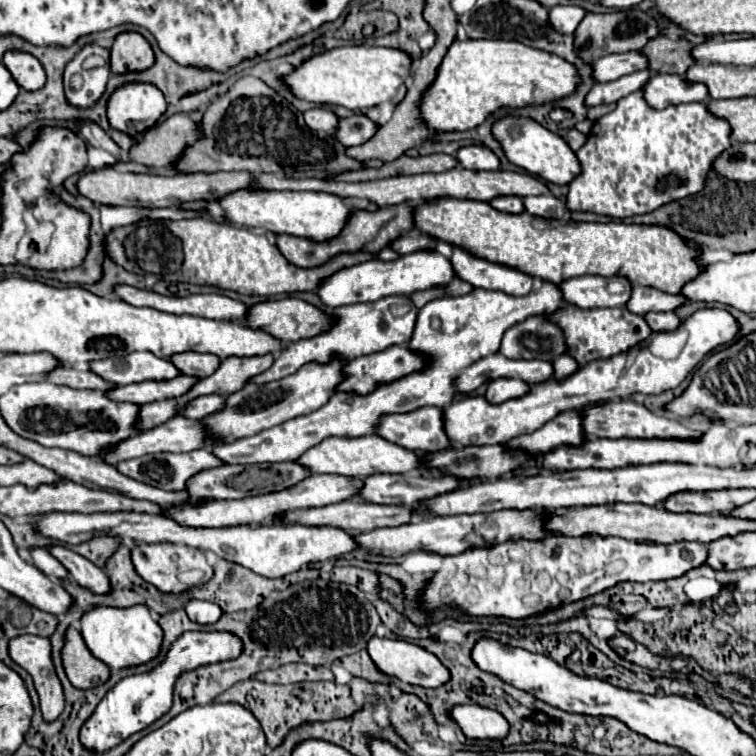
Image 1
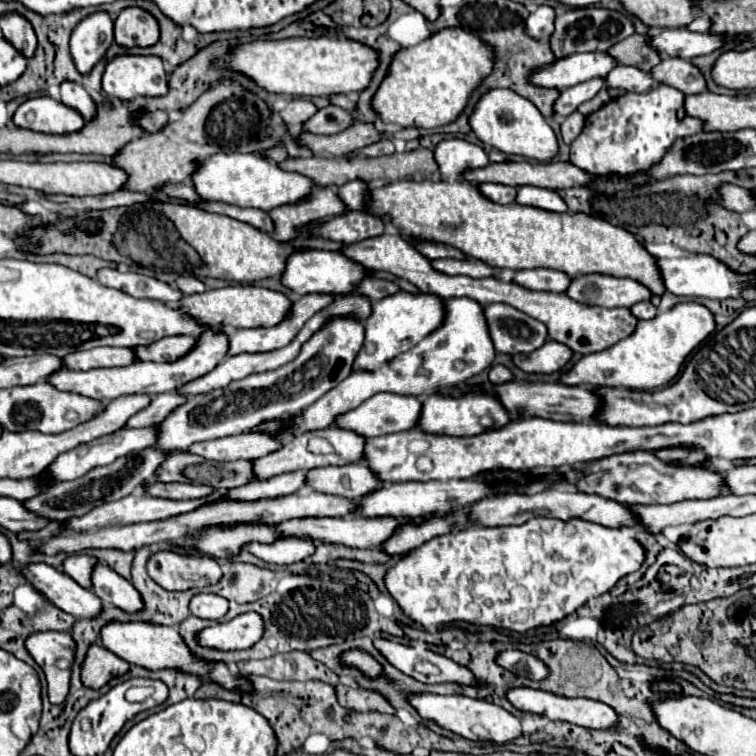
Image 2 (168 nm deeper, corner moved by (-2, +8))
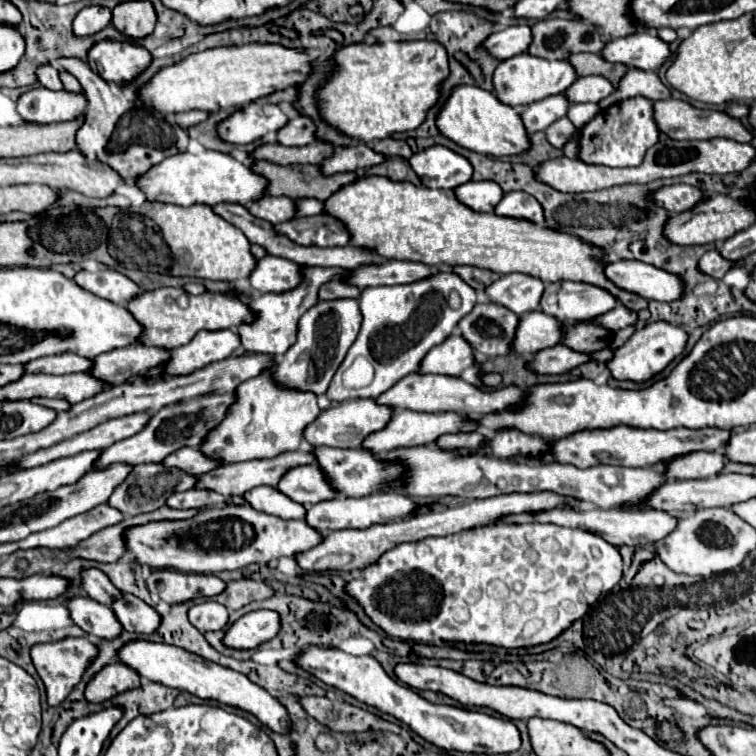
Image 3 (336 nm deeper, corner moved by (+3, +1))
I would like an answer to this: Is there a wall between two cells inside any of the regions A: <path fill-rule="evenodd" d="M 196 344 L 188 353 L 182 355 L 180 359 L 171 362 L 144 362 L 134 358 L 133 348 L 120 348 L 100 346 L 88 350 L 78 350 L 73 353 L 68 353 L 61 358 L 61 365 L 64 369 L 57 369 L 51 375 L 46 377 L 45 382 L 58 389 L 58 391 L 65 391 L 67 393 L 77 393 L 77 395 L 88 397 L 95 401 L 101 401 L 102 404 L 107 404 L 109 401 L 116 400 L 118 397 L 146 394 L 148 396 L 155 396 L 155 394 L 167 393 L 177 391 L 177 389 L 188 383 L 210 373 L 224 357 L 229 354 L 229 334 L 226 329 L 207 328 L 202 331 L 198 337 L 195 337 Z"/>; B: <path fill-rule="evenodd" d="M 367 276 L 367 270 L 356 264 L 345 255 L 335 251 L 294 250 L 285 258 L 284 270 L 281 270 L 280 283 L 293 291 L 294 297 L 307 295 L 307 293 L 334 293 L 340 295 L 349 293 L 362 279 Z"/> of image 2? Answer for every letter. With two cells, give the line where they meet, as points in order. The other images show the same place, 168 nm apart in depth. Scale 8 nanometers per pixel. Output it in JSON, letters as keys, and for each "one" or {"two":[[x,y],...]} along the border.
{"A":{"two":[[137,360],[123,366],[104,366],[87,370],[65,368]]},"B":"one"}

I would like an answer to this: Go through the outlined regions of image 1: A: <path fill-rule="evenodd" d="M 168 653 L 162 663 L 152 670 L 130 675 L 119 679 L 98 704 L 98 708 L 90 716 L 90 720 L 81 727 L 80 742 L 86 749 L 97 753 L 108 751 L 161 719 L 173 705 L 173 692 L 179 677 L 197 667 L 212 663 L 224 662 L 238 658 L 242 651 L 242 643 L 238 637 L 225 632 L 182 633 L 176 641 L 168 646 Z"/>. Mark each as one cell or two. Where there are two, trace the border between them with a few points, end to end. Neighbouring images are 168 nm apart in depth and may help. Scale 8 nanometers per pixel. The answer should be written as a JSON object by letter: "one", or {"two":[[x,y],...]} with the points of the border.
{"A":"one"}

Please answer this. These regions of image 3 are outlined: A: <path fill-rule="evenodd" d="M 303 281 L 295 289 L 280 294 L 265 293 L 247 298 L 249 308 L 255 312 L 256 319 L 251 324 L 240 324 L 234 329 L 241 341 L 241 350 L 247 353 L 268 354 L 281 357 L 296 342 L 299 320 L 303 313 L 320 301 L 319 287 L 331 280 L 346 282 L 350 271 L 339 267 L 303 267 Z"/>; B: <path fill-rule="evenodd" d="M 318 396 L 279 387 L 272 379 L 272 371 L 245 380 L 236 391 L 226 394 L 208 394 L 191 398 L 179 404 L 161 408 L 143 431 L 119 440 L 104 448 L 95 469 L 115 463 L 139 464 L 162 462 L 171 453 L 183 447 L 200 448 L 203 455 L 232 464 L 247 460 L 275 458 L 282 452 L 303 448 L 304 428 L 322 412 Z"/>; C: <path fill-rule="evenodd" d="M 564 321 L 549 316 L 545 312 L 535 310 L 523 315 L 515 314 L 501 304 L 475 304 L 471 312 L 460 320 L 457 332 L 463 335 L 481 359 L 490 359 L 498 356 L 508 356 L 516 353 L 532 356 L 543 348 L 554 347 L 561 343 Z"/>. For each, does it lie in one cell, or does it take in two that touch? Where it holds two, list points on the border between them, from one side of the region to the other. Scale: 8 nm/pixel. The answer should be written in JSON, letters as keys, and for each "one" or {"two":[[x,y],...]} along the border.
{"A":"one","B":{"two":[[236,391],[235,400],[228,409],[226,416],[204,438],[200,447]]},"C":{"two":[[521,316],[512,341],[512,352]]}}

